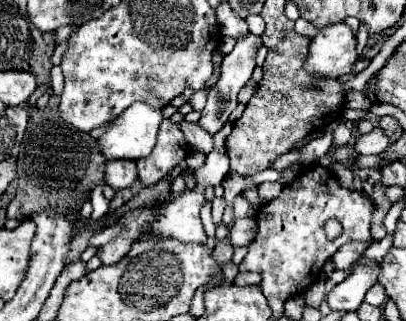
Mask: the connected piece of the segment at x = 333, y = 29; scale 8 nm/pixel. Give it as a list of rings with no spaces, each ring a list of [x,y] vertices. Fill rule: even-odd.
[[[346,23],[322,27],[310,41],[304,69],[312,77],[340,79],[352,71],[358,59],[356,41]]]

